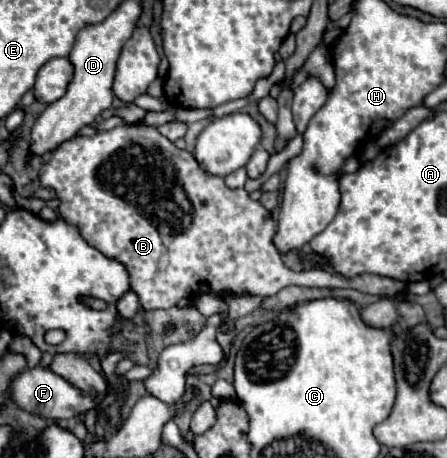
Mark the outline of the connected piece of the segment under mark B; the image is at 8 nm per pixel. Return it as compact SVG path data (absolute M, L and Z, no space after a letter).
M133 124L133 126L119 126L113 130L105 130L99 132L95 136L77 136L69 142L63 142L51 156L51 160L47 164L43 164L41 168L41 186L49 186L55 188L57 196L61 198L59 204L59 214L65 222L79 226L83 238L87 238L87 242L91 242L91 246L95 246L97 250L101 250L103 254L107 254L109 258L115 258L119 262L123 262L131 274L131 290L139 296L139 302L143 306L143 310L157 310L157 308L173 308L181 298L195 298L201 294L213 294L213 296L221 296L225 300L235 298L235 296L243 296L243 294L251 294L251 296L273 296L279 290L283 290L289 284L299 284L299 286L317 286L317 288L353 288L359 290L363 294L373 294L373 296L393 296L399 290L403 290L407 284L395 280L395 278L383 278L383 276L375 276L375 274L359 274L355 278L343 278L339 274L331 274L325 268L309 268L303 272L291 272L283 266L281 262L281 254L275 250L275 246L271 244L271 238L275 236L275 228L277 222L271 218L271 212L257 200L253 200L249 196L249 192L245 188L227 188L223 178L215 178L209 174L203 174L203 170L199 170L199 164L195 162L193 154L187 150L179 150L169 138L161 136L155 128L143 126L143 124Z

